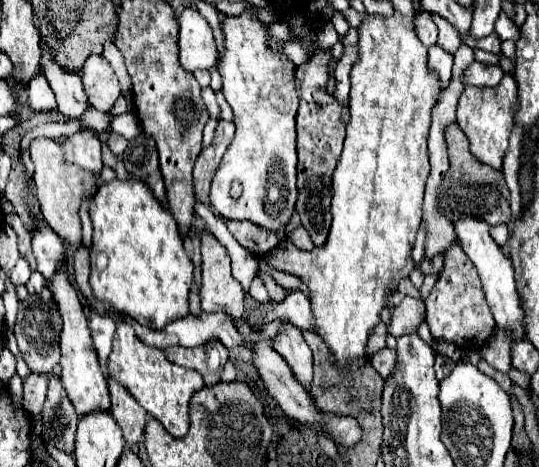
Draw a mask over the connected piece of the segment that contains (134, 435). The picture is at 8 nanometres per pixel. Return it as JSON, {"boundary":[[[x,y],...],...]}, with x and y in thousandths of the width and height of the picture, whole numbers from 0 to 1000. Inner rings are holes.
{"boundary":[[[210,812],[202,816],[202,842],[206,842],[206,889],[213,889],[213,906],[228,923],[232,953],[243,961],[265,936],[265,919],[273,906],[273,880],[258,872],[250,854]]]}

